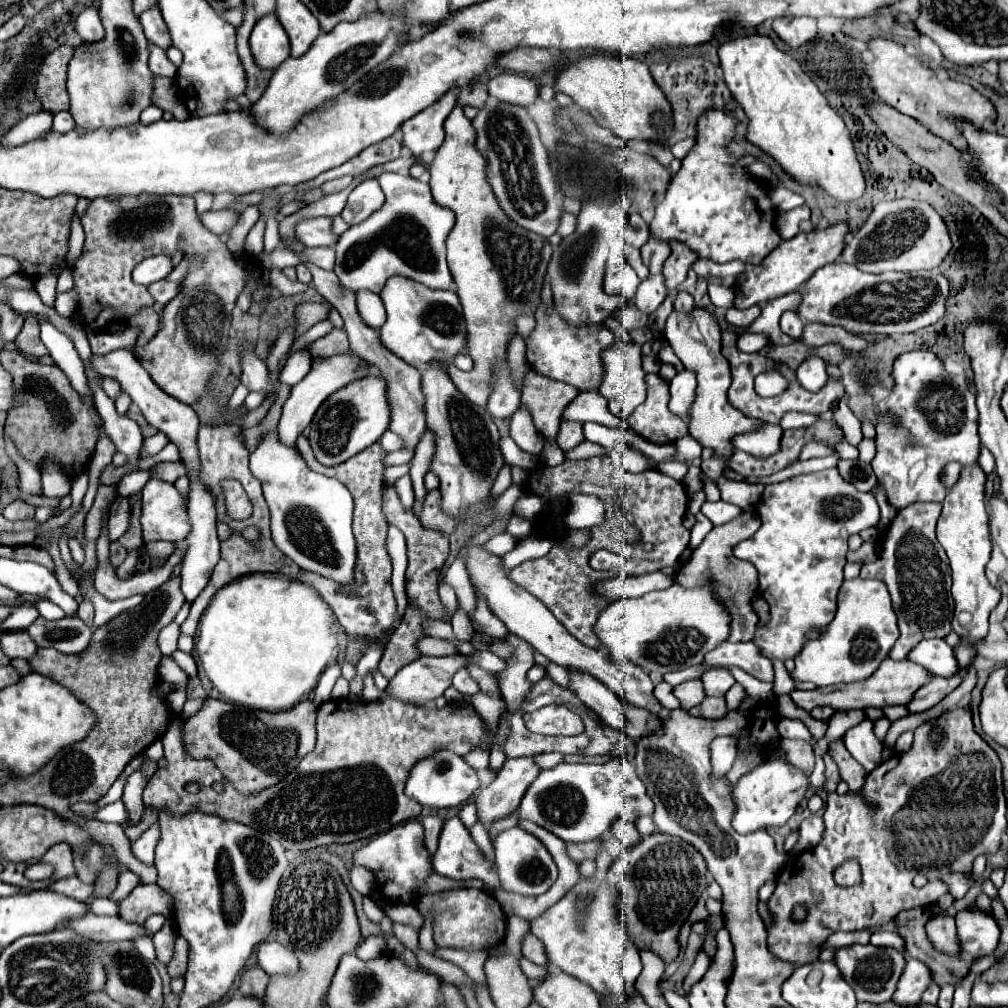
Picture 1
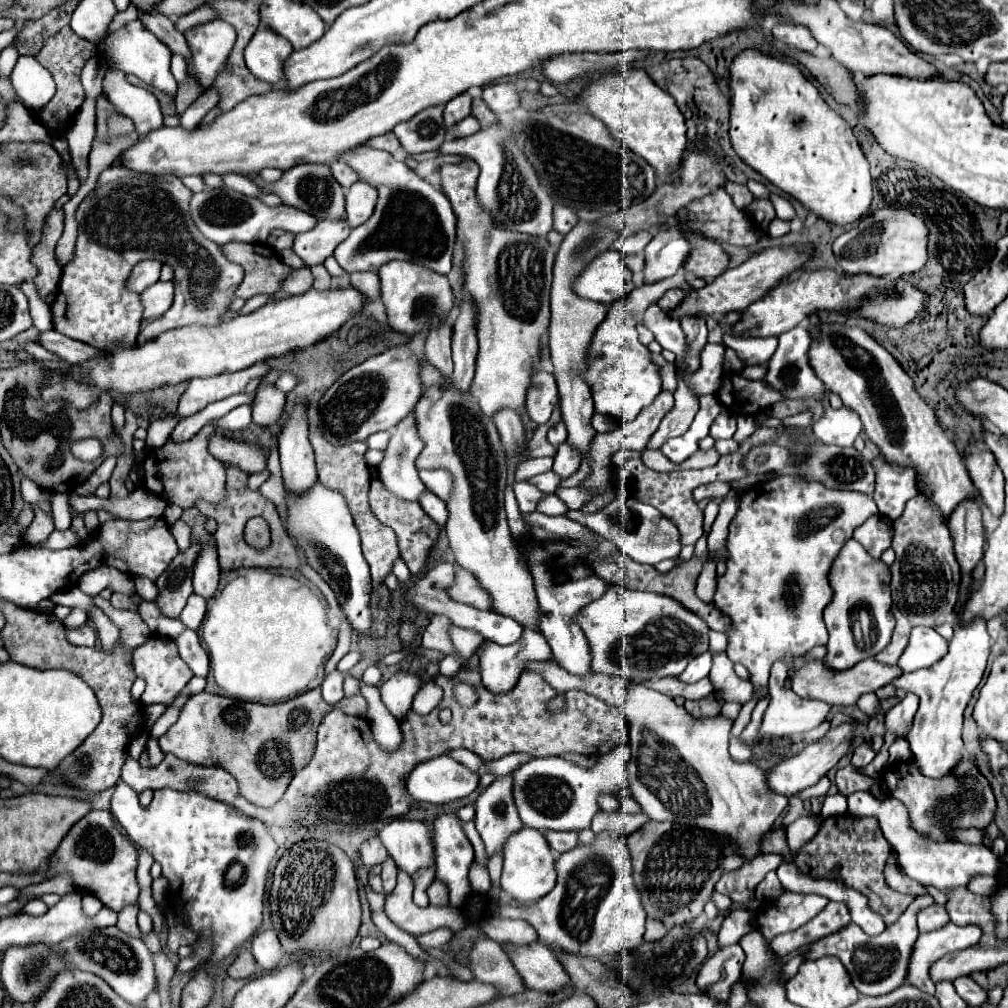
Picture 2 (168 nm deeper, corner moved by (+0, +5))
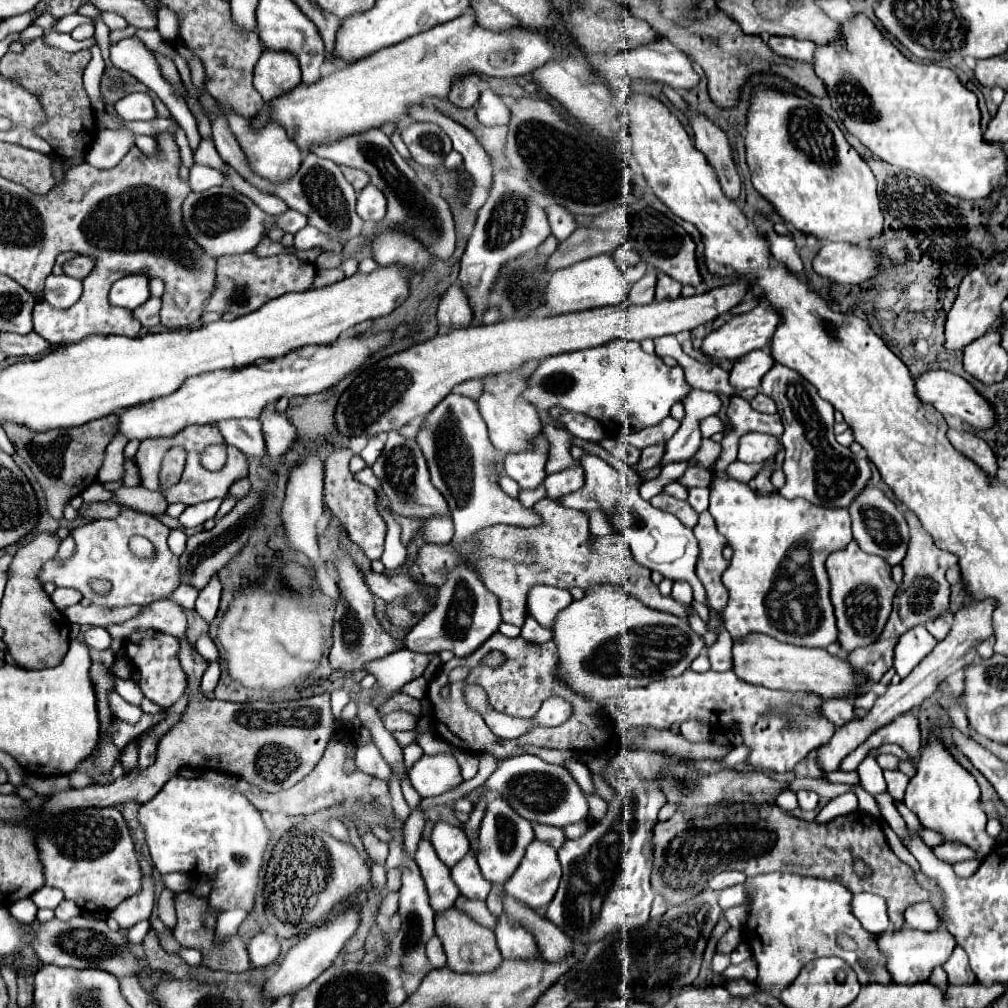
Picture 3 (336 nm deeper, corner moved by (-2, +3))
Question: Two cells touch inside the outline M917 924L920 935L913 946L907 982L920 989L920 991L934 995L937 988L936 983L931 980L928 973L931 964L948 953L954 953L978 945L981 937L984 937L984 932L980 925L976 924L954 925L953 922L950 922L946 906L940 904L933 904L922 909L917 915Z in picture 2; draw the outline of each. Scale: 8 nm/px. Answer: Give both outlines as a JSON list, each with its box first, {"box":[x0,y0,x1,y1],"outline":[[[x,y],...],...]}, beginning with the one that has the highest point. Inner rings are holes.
[{"box":[917,905,950,933],"outline":[[[930,905],[930,907],[922,909],[917,915],[917,924],[920,933],[937,931],[937,929],[945,927],[947,923],[950,923],[950,917],[944,905]]]},{"box":[908,923,984,995],"outline":[[[947,923],[945,927],[928,933],[920,933],[914,943],[909,973],[908,984],[914,985],[920,991],[929,995],[936,993],[936,983],[929,977],[929,967],[932,963],[948,953],[964,950],[979,944],[984,937],[980,925],[954,925]]]}]

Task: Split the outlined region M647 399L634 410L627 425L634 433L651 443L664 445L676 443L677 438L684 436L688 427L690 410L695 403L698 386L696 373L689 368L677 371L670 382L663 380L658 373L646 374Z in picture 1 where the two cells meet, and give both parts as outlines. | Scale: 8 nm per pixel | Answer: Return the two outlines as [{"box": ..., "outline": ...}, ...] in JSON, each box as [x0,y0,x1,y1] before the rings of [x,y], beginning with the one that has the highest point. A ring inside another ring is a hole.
[{"box":[669,368,698,421],"outline":[[[689,368],[677,371],[670,382],[669,411],[671,414],[688,421],[690,410],[695,403],[698,386],[696,373]]]},{"box":[627,373,688,445],"outline":[[[647,373],[646,384],[648,387],[647,399],[638,406],[638,409],[634,410],[632,417],[627,421],[628,427],[651,443],[658,445],[676,443],[677,438],[685,435],[688,423],[669,411],[670,384],[663,380],[658,373]]]}]

